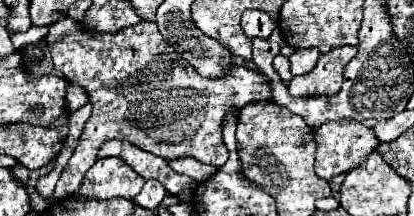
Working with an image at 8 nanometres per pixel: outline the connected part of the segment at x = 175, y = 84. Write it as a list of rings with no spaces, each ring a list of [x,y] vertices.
[[[62,17],[50,27],[50,33],[46,39],[58,39],[48,43],[54,67],[64,75],[66,81],[80,85],[94,107],[92,117],[86,123],[86,131],[82,133],[82,139],[78,141],[78,147],[74,155],[70,157],[66,169],[62,171],[54,197],[66,199],[74,191],[78,191],[84,173],[94,165],[98,147],[110,139],[126,139],[132,145],[154,153],[158,157],[164,157],[168,161],[190,155],[200,159],[208,165],[224,165],[228,159],[226,145],[222,141],[222,117],[226,111],[242,109],[246,103],[252,101],[272,101],[272,89],[266,75],[260,75],[252,69],[232,65],[230,71],[222,79],[202,79],[198,73],[192,71],[188,63],[182,63],[178,53],[170,51],[172,47],[162,39],[156,23],[142,21],[134,27],[128,27],[126,31],[118,35],[90,35],[90,31],[82,31],[82,25],[70,17]]]

